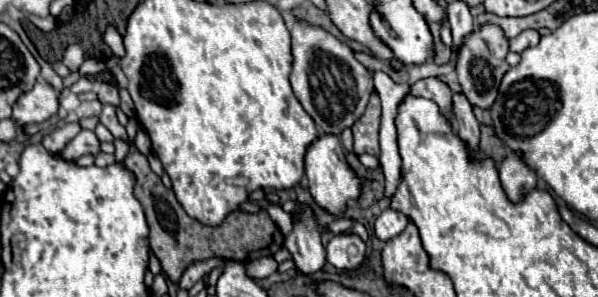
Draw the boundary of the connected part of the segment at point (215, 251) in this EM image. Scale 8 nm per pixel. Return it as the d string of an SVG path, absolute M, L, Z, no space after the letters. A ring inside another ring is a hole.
M131 151L125 159L125 167L133 171L135 175L133 193L137 201L141 203L143 211L147 213L145 217L149 225L151 251L157 255L163 271L167 273L171 281L179 281L181 273L199 259L223 257L233 261L245 261L245 259L251 259L253 255L275 255L283 247L283 235L265 211L257 215L251 215L245 211L233 211L233 215L229 215L229 219L225 219L221 227L205 227L197 223L195 219L189 219L189 215L185 215L173 191L167 189L161 183L161 177L151 171L145 155L141 155L139 151ZM237 229L239 229L239 239L237 239Z

